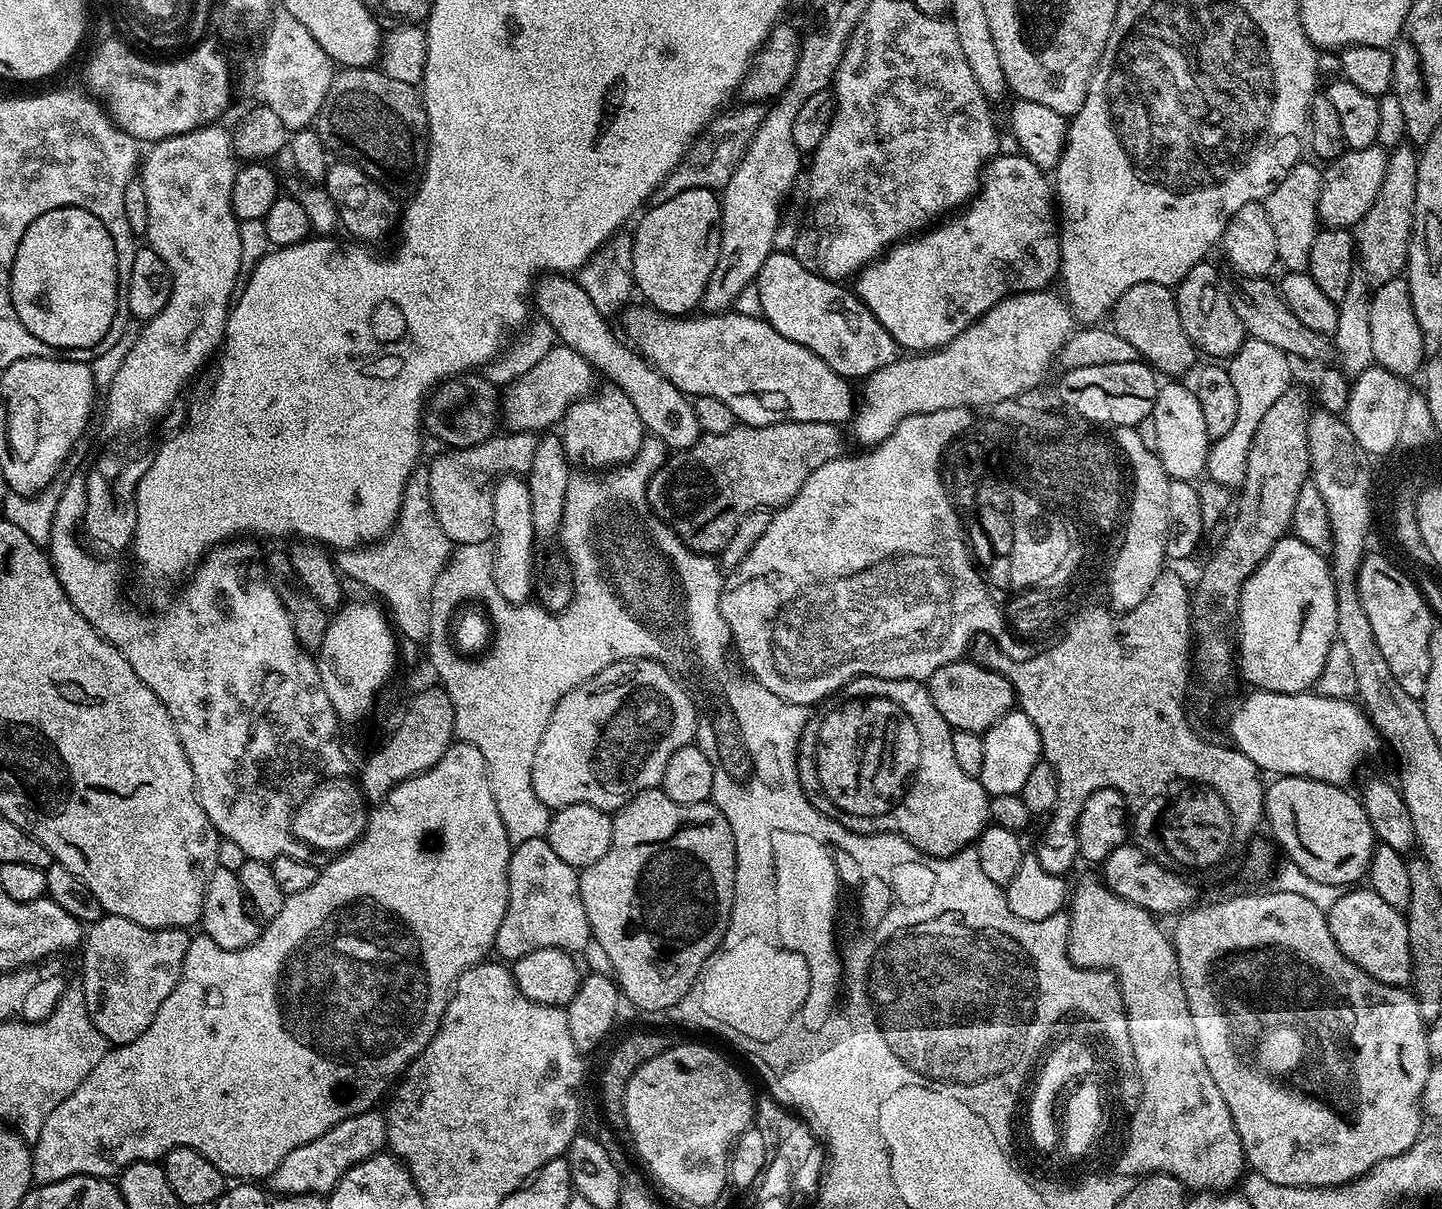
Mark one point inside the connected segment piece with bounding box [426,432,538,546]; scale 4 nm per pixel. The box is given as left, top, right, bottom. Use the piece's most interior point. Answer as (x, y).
(462, 480)

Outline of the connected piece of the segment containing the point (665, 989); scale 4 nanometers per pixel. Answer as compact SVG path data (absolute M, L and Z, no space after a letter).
M657 786L642 790L636 796L631 796L621 808L615 809L612 816L612 833L610 834L610 850L598 858L588 868L579 873L582 906L586 906L586 918L592 931L594 944L604 951L608 959L611 975L614 977L623 999L628 1000L636 1008L644 1012L664 1012L675 1009L676 1003L694 986L706 958L720 945L721 938L728 928L728 919L732 913L732 899L734 898L734 874L736 873L736 847L734 834L730 830L730 822L718 810L715 804L703 800L702 802L674 802L664 793L663 788Z

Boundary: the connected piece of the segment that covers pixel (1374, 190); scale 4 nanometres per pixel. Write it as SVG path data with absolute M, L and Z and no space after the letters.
M1379 146L1345 150L1323 169L1318 194L1318 214L1324 228L1351 229L1359 225L1378 196L1389 153Z

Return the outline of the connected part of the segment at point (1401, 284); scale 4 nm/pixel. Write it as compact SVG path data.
M1403 275L1394 277L1385 285L1380 285L1371 293L1368 302L1371 345L1367 349L1375 363L1390 370L1390 374L1412 378L1421 371L1424 362L1424 335L1414 314L1414 302L1408 289L1408 281Z

